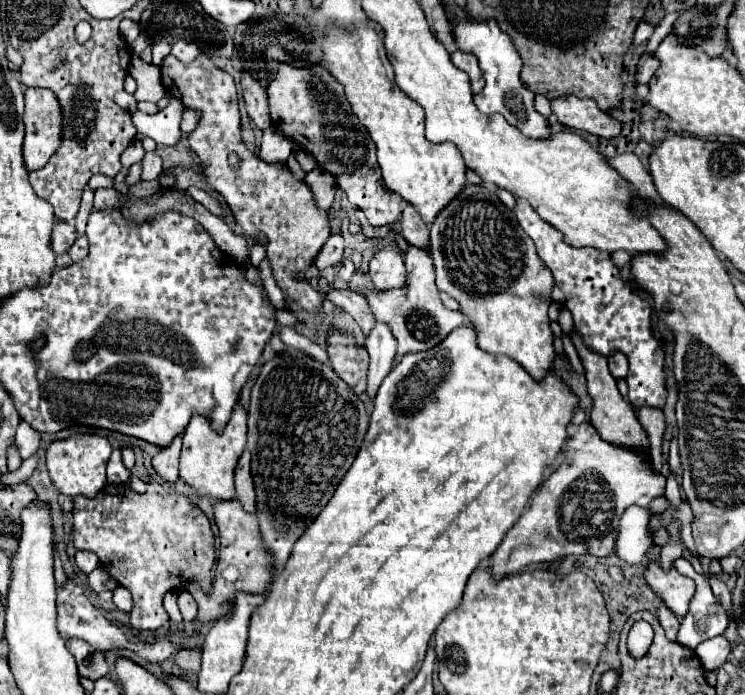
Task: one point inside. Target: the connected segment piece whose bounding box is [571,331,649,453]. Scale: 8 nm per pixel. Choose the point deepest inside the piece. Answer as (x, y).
(612, 415)

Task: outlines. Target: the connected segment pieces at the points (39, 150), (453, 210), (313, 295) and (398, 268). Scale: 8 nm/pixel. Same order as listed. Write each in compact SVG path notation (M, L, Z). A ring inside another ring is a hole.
M27 87L25 91L25 143L23 159L29 171L41 169L61 141L61 111L55 93Z
M465 185L461 193L437 215L431 225L431 257L437 271L439 291L447 291L459 301L461 313L465 313L479 331L479 347L491 355L515 359L533 379L541 381L553 367L555 355L553 333L547 317L555 281L549 267L539 261L535 245L517 223L515 213L499 201L493 187Z
M199 55L189 65L181 63L175 57L165 57L165 61L169 61L169 85L165 85L163 73L165 91L171 97L177 97L185 107L201 113L199 123L187 135L187 141L201 159L205 181L225 197L235 217L235 223L243 229L247 237L251 237L253 241L259 233L267 237L263 247L273 277L283 295L297 303L301 309L317 313L317 309L323 309L321 293L313 289L307 279L299 279L297 273L309 269L315 263L319 251L329 238L329 213L313 205L313 195L309 187L297 181L285 163L265 163L263 159L247 151L241 139L239 99L231 75L213 65L211 59L205 55ZM229 153L237 153L243 157L241 169L233 171L229 167Z
M385 245L383 249L379 249L371 259L369 273L375 289L385 291L401 287L405 283L405 263L401 251L397 251L393 245Z

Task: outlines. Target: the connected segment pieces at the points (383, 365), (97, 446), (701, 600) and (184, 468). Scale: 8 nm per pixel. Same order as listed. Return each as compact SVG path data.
M375 323L375 327L365 337L365 349L369 351L369 379L367 379L367 395L373 397L377 387L393 369L397 357L397 339L387 323Z
M77 433L69 439L53 441L47 447L47 469L49 469L51 481L57 485L57 489L63 495L69 495L69 497L75 497L75 495L95 497L107 483L105 465L107 465L109 457L111 457L111 445L103 435Z
M677 557L673 561L673 567L681 575L691 577L697 583L697 593L689 605L689 613L681 621L677 635L679 645L695 649L701 641L721 635L729 623L729 617L721 603L713 597L709 583L693 569L693 565L685 557Z
M237 401L237 407L231 413L229 423L219 433L213 429L211 421L199 413L191 415L189 425L183 433L183 451L181 451L181 463L179 463L179 477L187 481L191 487L195 487L201 495L207 495L211 499L233 499L235 497L235 485L233 485L233 471L235 465L245 451L247 443L247 411Z

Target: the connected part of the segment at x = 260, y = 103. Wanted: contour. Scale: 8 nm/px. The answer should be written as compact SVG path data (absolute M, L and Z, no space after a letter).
M243 73L241 87L243 87L243 101L245 101L245 107L247 107L247 113L249 113L251 121L259 129L271 127L271 117L269 117L269 107L267 107L265 87L259 85L249 73Z

